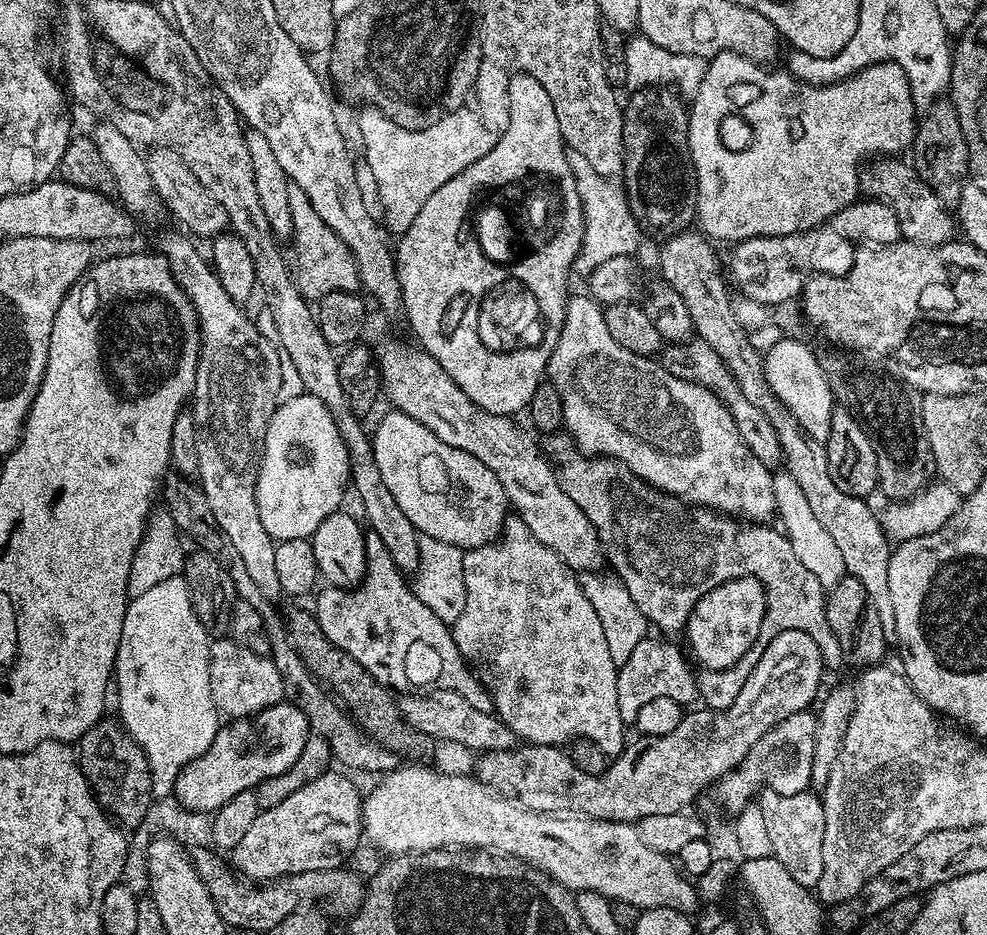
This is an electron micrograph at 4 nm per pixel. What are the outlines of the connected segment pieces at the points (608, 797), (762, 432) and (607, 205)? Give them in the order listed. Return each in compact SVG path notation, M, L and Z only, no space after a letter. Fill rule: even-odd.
M782 630L764 647L762 658L758 658L758 666L754 666L750 678L742 682L738 698L734 698L728 708L713 711L707 706L700 706L697 712L685 711L682 722L678 722L678 727L670 730L670 734L640 736L633 744L632 741L625 743L623 752L597 776L580 770L563 747L527 742L506 750L483 753L477 759L480 761L476 764L474 775L492 792L535 812L589 816L595 820L630 825L654 814L678 814L693 807L691 804L703 788L711 789L717 780L738 767L742 758L750 754L750 746L754 746L754 742L758 742L758 738L762 738L766 730L778 726L778 722L786 722L790 714L809 711L821 695L820 683L823 682L824 675L826 669L818 650L818 642L814 642L814 638L810 638L810 634L802 630Z
M696 338L691 341L691 344L665 347L660 356L660 362L664 365L664 368L669 370L670 374L674 374L675 377L704 385L716 393L736 420L739 436L746 442L746 446L751 450L751 453L769 470L779 469L783 465L784 451L781 448L781 443L778 442L774 426L771 425L766 414L762 413L760 407L750 405L750 402L746 399L746 394L743 394L741 387L738 386L737 380L733 378L729 368L721 362L720 357L709 343Z
M569 151L568 161L574 170L578 198L582 198L584 211L584 245L576 255L574 268L577 273L587 274L602 266L602 262L609 258L632 256L640 244L642 229L630 210L627 196L617 185L616 188L612 185L615 183L609 177L594 171L590 162L586 162L586 158L582 158L582 154L577 152Z

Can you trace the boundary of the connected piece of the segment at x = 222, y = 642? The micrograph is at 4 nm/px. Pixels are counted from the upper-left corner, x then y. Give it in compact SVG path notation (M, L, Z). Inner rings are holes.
M216 638L209 646L209 672L211 693L217 709L228 718L251 718L262 710L281 703L284 700L282 674L278 674L278 666L271 655L254 654L254 650L246 650L246 646L234 643L231 638Z

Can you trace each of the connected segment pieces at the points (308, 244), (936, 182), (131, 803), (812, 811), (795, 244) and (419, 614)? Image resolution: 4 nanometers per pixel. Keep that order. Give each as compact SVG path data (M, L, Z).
M292 188L290 214L294 218L290 237L290 243L292 243L290 267L304 299L309 302L318 302L331 292L357 291L361 287L360 275L356 273L356 263L350 250L329 230L326 222L322 222L322 218L316 213L314 206L310 206L310 202L301 188Z
M941 98L923 113L916 129L916 138L910 149L912 169L920 176L926 186L938 194L938 198L949 210L956 209L962 198L962 190L968 176L968 147L962 134L962 126L958 122L958 114L952 106L951 99Z
M101 718L78 741L78 759L80 769L84 771L84 777L88 779L88 785L96 794L96 800L101 808L108 813L115 823L125 830L135 830L146 817L147 808L154 799L152 794L151 768L148 765L147 754L129 736L127 729L115 719Z
M765 790L759 793L758 806L766 822L766 834L770 834L772 855L782 862L782 866L786 866L798 886L815 889L822 878L822 834L826 834L823 799L812 790L799 792L797 796L783 796Z
M868 198L865 200L858 200L854 204L848 207L844 207L836 215L832 215L830 219L825 220L823 224L816 225L813 228L809 228L806 231L795 232L794 234L786 234L785 236L759 236L758 238L750 238L749 240L741 240L735 245L736 248L732 252L732 272L736 275L736 284L740 287L738 290L740 296L750 298L754 302L762 302L763 304L770 304L773 306L779 306L784 304L787 300L792 300L801 295L804 290L804 284L807 282L811 275L828 275L828 276L844 276L850 270L850 266L853 265L853 258L855 256L854 244L866 243L866 244L894 244L901 239L900 227L898 226L897 215L894 214L894 210L890 206L886 206L885 203L880 203L877 200Z
M371 530L365 531L364 541L366 542L366 574L364 575L364 580L354 589L346 588L334 588L331 586L324 586L315 593L316 596L316 606L314 606L314 613L317 618L317 622L322 628L322 633L326 634L326 638L334 644L334 646L340 648L342 651L349 655L350 658L354 658L355 662L361 663L362 666L366 668L373 675L373 678L377 680L378 683L387 686L389 689L397 690L396 688L404 688L400 690L408 690L411 684L432 684L428 686L435 686L437 689L445 688L451 692L457 692L462 694L462 698L466 698L466 702L470 702L470 706L475 706L477 710L482 710L483 712L495 713L496 707L492 701L492 696L487 690L484 689L484 684L482 681L476 677L475 672L472 671L469 663L465 660L463 654L458 650L458 646L454 642L452 637L452 630L449 625L442 622L442 618L438 618L438 614L434 614L434 610L430 610L430 606L426 606L426 602L422 602L415 594L413 585L408 584L406 581L405 573L401 572L396 568L393 558L390 556L389 550L386 545L376 532Z

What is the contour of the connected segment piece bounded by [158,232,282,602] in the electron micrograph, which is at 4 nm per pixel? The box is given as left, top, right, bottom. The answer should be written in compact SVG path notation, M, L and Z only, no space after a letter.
M162 233L158 252L168 259L180 289L188 295L200 322L200 357L196 385L190 397L190 411L198 434L198 485L210 502L215 521L238 550L255 585L268 600L276 602L282 596L278 565L274 563L277 541L262 526L256 483L268 419L279 405L282 356L277 345L259 332L255 319L247 316L237 300L222 290L222 282L218 282L211 263L205 257L203 260L191 244L193 241L184 236Z

